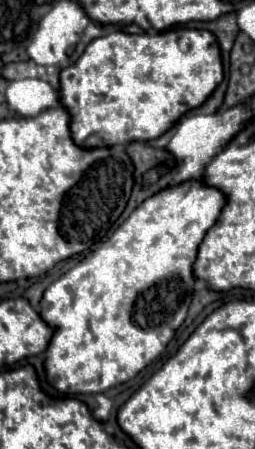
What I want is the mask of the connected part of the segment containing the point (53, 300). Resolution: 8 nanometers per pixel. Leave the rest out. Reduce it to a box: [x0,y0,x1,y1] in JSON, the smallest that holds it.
[40,178,226,392]

